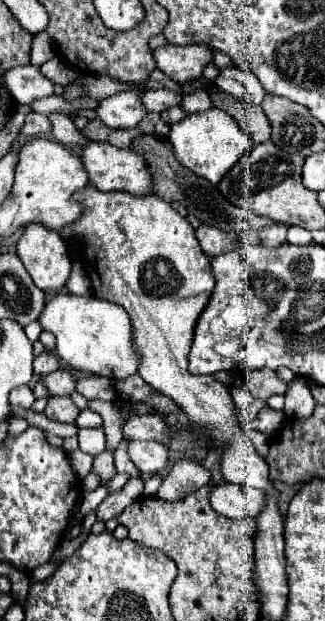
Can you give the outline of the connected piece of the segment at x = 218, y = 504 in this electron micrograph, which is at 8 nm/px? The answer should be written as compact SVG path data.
M232 483L214 485L210 493L210 503L214 511L236 521L246 517L256 519L264 507L264 501L266 501L264 491L246 485L232 485Z

